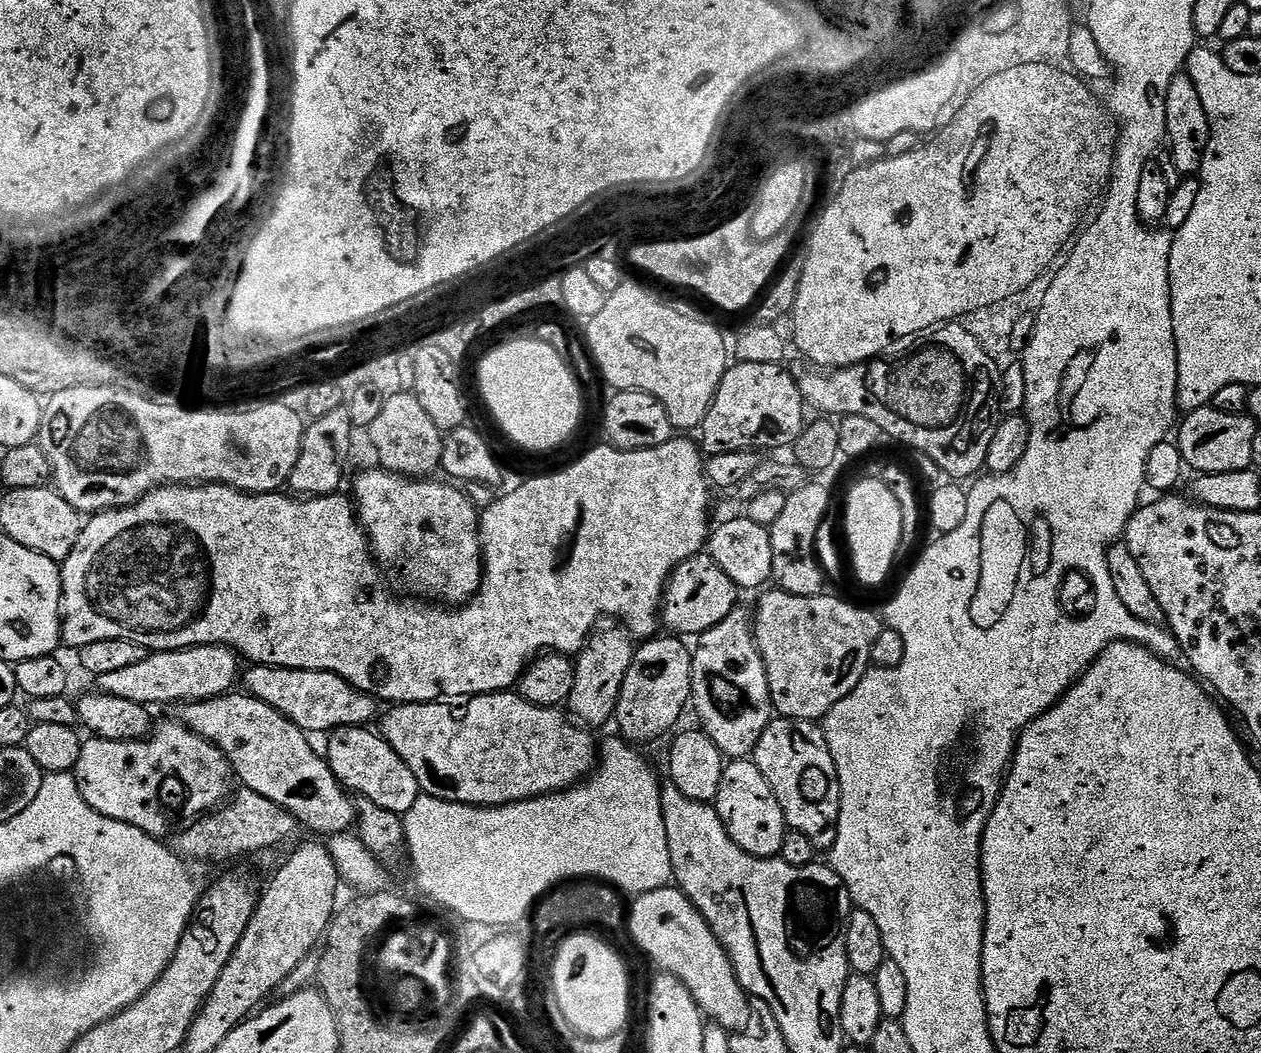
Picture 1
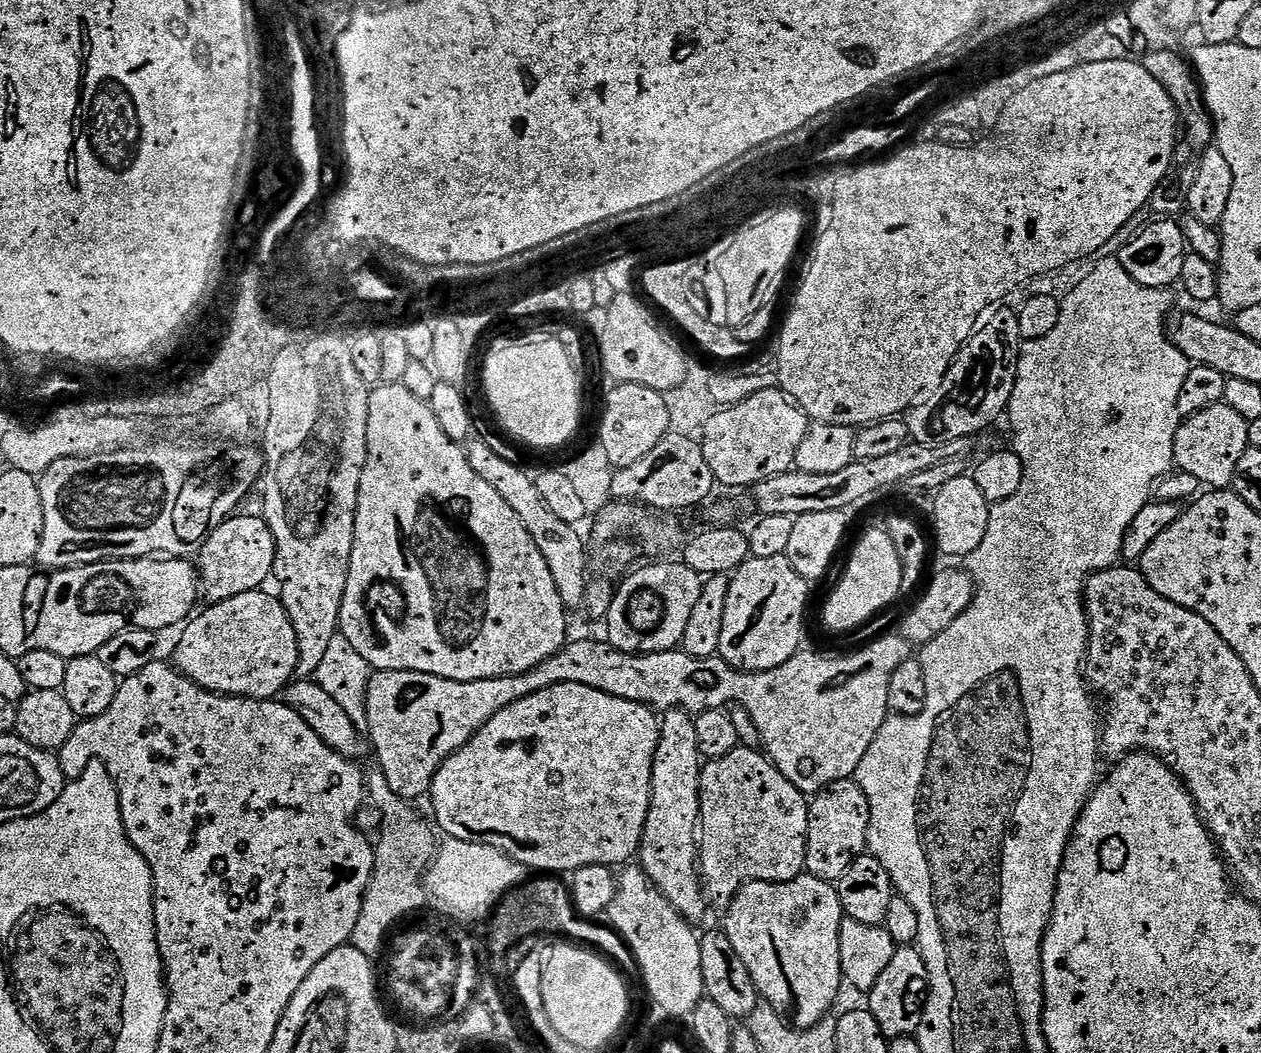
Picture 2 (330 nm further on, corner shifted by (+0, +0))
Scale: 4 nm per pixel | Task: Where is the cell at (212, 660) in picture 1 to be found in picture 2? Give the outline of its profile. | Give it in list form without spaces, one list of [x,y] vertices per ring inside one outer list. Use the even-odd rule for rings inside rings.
[[[257,590],[238,594],[238,598],[226,598],[221,604],[208,604],[205,609],[201,616],[193,615],[183,625],[184,633],[176,644],[176,671],[219,696],[245,696],[251,700],[279,697],[296,676],[299,660],[297,635],[279,595]]]

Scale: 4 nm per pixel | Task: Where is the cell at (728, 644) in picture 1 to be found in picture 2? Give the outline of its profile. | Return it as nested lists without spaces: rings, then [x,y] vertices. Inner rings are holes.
[[[787,555],[778,558],[758,558],[752,556],[738,571],[731,573],[728,585],[730,586],[730,594],[726,594],[726,615],[722,618],[722,634],[720,635],[719,657],[725,660],[728,665],[742,672],[765,672],[766,670],[774,670],[778,666],[782,666],[782,662],[786,662],[791,656],[795,656],[801,651],[804,640],[804,611],[808,608],[808,588],[809,581],[803,580],[798,574],[798,570],[794,570],[794,566],[790,566]]]

